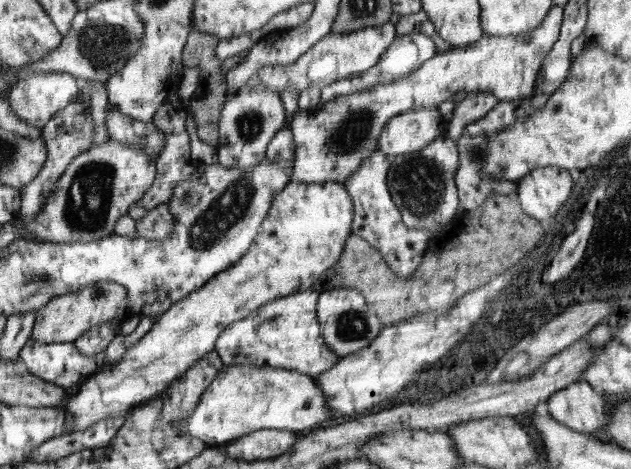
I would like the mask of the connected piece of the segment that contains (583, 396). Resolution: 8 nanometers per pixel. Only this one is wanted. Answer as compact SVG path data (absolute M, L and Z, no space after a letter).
M583 379L574 382L564 389L558 390L552 395L542 407L556 421L563 423L574 431L595 435L599 429L606 429L606 414L611 413L606 409L607 397L603 394L595 393L593 387Z

